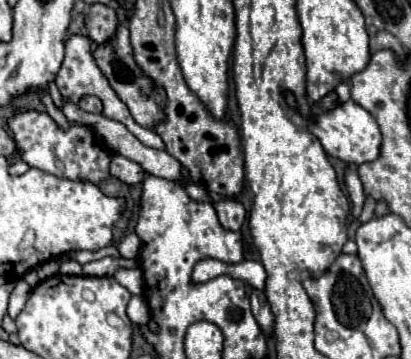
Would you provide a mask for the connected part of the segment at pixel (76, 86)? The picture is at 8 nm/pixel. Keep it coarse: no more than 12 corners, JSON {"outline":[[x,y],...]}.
{"outline":[[85,36],[65,42],[55,76],[71,102],[99,96],[103,116],[125,124],[141,144],[165,150],[153,130],[139,126],[91,56]]}

